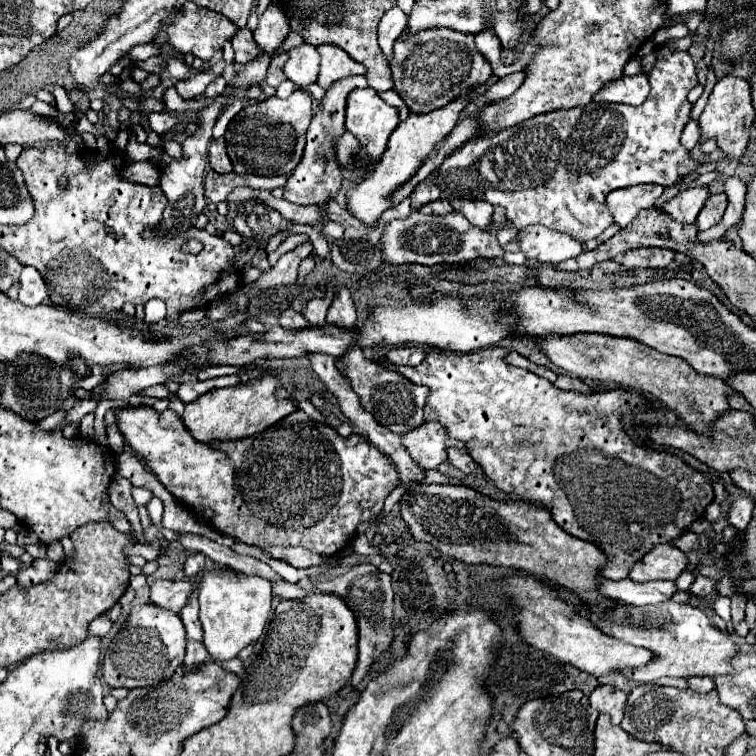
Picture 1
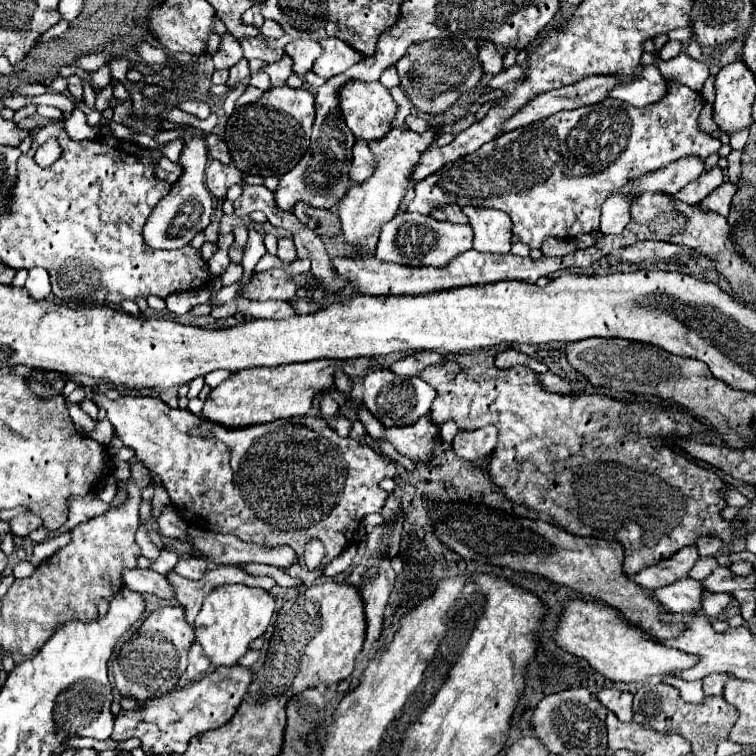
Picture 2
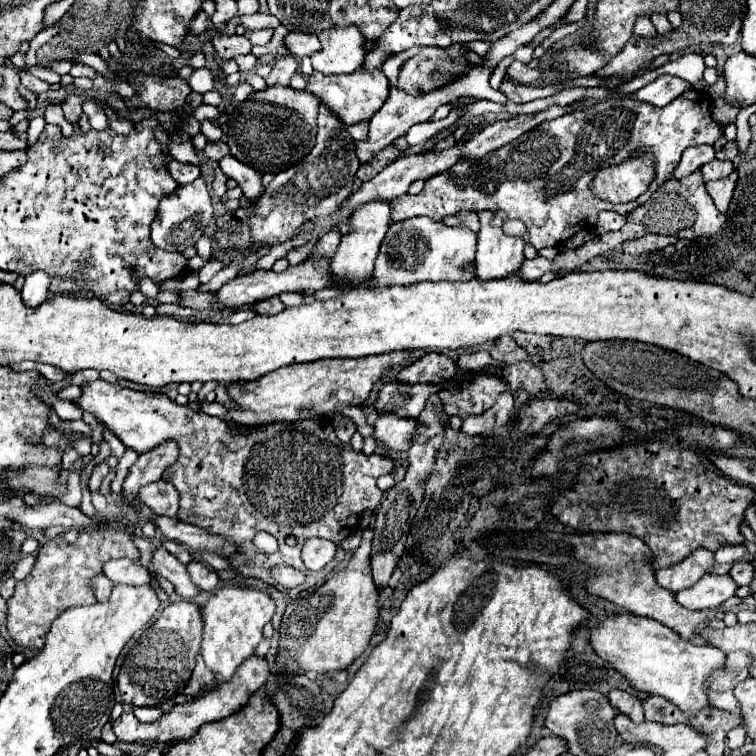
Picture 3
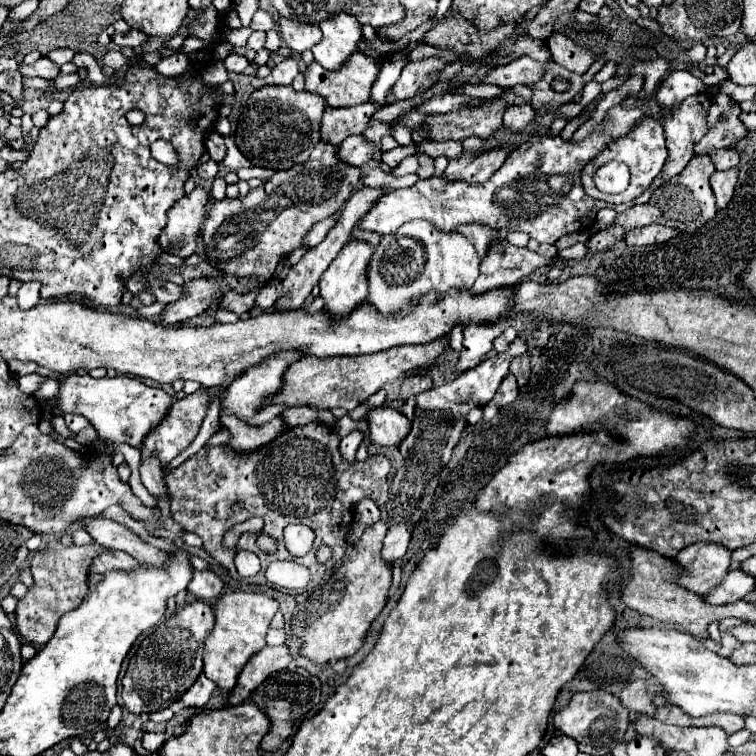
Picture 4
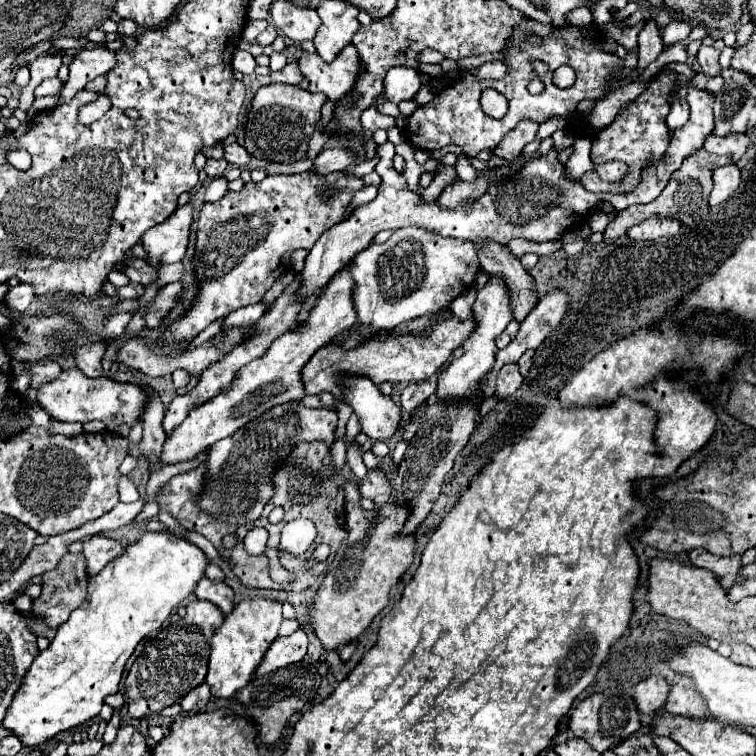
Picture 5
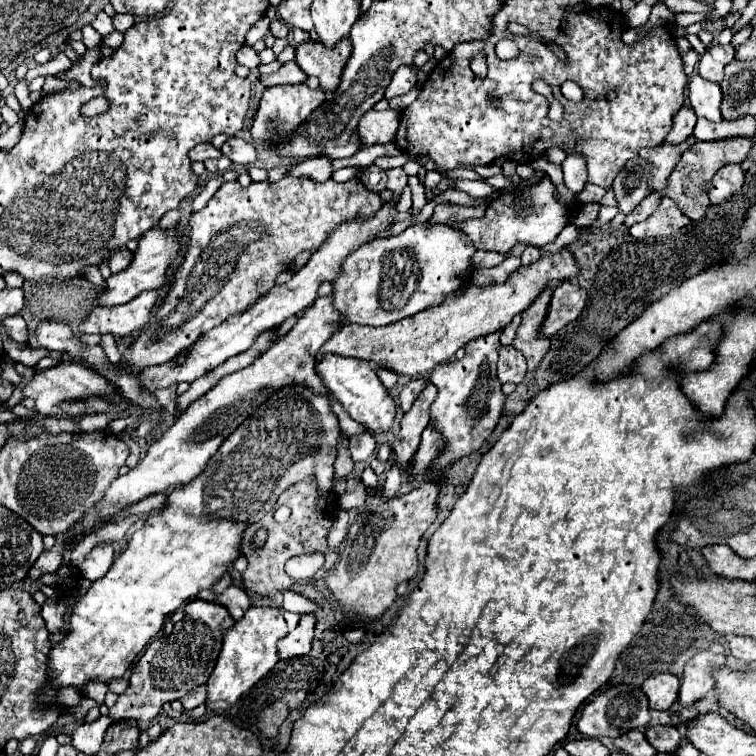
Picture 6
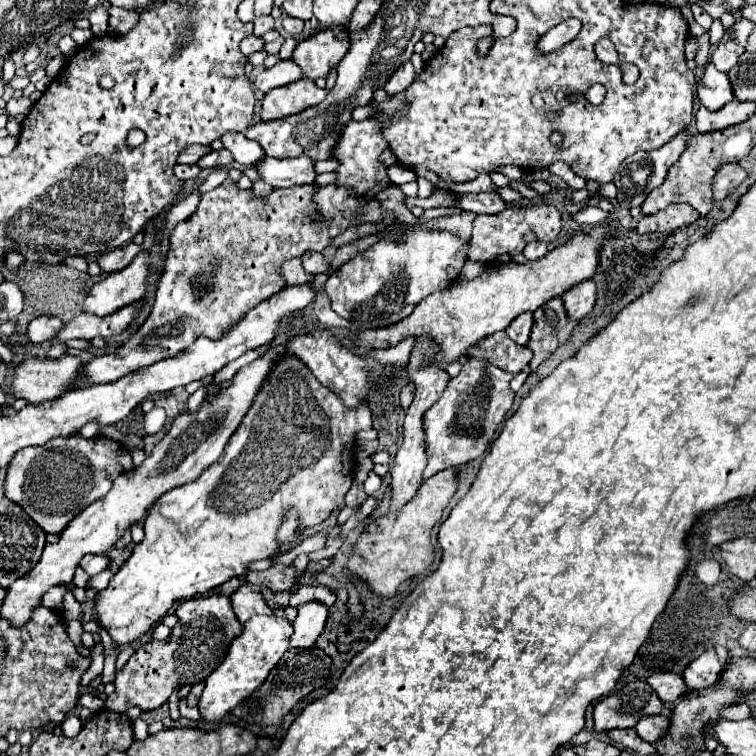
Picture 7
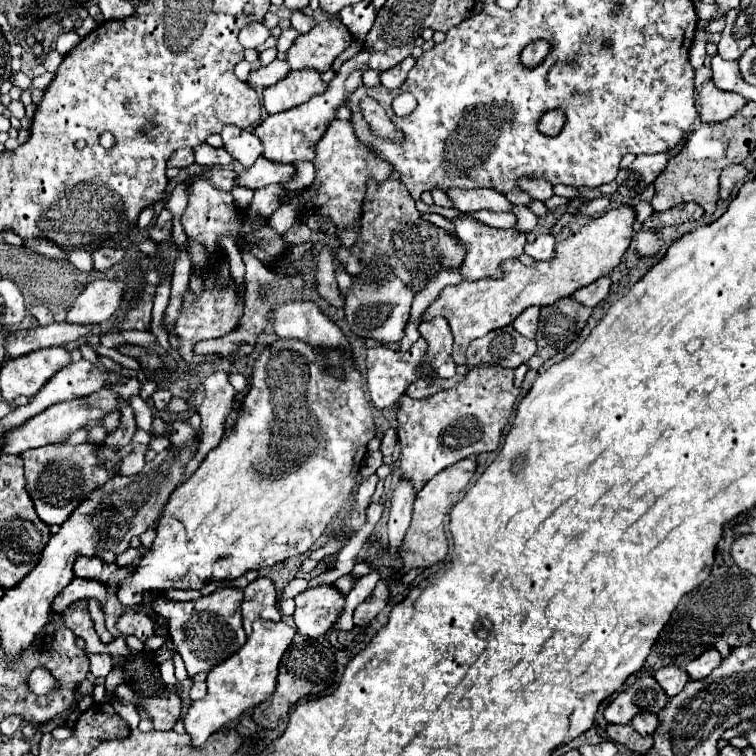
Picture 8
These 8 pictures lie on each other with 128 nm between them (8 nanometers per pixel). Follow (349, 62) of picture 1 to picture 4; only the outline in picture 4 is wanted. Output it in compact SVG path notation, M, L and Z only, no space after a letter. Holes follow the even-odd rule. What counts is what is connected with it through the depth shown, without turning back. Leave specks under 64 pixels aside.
M338 12L330 20L320 24L322 42L312 48L314 60L328 72L336 72L350 54L358 52L362 38L362 24L346 12Z

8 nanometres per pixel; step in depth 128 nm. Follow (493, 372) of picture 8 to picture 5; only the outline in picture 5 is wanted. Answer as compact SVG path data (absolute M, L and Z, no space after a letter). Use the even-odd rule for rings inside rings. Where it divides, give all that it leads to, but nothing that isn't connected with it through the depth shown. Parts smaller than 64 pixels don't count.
M490 276L488 282L478 290L476 302L472 306L472 318L474 318L476 328L468 336L468 340L462 344L464 354L460 358L454 358L446 366L446 370L442 370L440 376L438 376L436 396L442 398L442 400L458 402L458 400L474 398L478 394L478 386L480 386L482 378L492 368L492 364L494 364L494 352L498 350L496 344L494 344L494 340L496 340L496 336L500 336L504 332L504 328L508 326L508 322L514 319L512 310L510 310L510 290L508 290L504 278Z

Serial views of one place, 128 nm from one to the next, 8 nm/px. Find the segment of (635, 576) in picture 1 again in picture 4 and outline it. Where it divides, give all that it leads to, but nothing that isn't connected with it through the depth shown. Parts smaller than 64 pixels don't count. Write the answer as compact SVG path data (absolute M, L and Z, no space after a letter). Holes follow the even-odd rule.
M698 542L678 552L674 562L682 568L678 584L696 594L708 594L722 582L730 566L730 550L712 542Z

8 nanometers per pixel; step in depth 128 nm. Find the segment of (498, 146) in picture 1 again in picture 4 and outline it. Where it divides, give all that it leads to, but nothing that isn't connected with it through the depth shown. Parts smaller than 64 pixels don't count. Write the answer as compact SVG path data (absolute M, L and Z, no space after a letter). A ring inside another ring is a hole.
M700 92L700 94L694 94L694 96L690 96L690 98L686 98L686 100L682 100L674 110L672 110L672 114L670 114L670 118L666 120L666 124L664 124L664 128L666 128L666 148L668 148L668 157L666 158L666 164L664 164L664 168L662 168L662 174L660 176L656 176L656 180L654 180L654 184L652 184L652 188L648 188L648 192L646 194L642 194L642 196L638 196L636 200L632 200L632 202L628 202L626 206L612 206L616 212L624 212L624 210L628 210L630 206L634 206L634 204L644 204L646 200L650 200L650 196L652 196L652 192L656 190L656 188L660 188L666 180L670 180L672 176L676 176L678 172L682 172L684 170L684 166L690 162L690 158L694 156L694 144L708 132L708 122L706 122L706 116L708 116L708 108L710 108L710 98L708 98L708 94L704 94L704 92ZM628 96L622 100L620 106L610 108L602 124L584 140L564 140L562 136L550 136L548 130L542 130L528 142L512 150L506 162L492 174L488 182L450 182L444 176L418 180L418 184L414 184L412 188L392 190L388 196L378 200L378 204L374 204L374 208L360 220L360 226L378 234L390 234L404 222L422 218L432 222L442 232L452 232L460 224L478 222L494 230L520 230L530 234L530 238L538 240L540 244L554 244L562 236L584 230L590 226L590 222L594 222L594 216L600 210L602 202L592 200L584 194L580 172L614 140L626 136L642 116L660 120L660 104L654 98Z

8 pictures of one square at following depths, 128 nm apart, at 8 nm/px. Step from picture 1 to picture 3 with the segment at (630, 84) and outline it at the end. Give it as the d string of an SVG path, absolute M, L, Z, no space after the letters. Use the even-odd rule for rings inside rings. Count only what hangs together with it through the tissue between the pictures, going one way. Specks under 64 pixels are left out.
M653 14L651 16L651 21L656 29L657 34L659 35L665 35L672 30L672 26L666 15ZM658 76L652 84L628 94L628 98L632 100L640 100L640 102L648 102L654 106L666 106L670 104L678 94L690 90L692 86L678 78L678 76Z

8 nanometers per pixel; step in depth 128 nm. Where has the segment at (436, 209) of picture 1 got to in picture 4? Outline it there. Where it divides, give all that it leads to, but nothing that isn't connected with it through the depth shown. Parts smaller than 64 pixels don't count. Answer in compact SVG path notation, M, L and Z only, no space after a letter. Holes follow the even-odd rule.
M466 224L466 226L458 226L456 230L472 240L472 244L476 246L476 252L478 252L480 258L486 256L486 248L490 246L490 240L498 238L498 232L492 230L492 228L486 228L484 224L470 224L470 226Z

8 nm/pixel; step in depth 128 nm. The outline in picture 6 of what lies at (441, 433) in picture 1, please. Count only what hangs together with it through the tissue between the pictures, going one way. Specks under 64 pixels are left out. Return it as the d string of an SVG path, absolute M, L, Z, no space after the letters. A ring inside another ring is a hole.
M324 356L322 362L316 364L316 374L326 382L332 394L342 402L346 412L360 422L368 432L382 434L392 428L396 416L396 402L388 394L388 390L378 380L374 368L370 364L362 364L362 360L346 360L344 356Z

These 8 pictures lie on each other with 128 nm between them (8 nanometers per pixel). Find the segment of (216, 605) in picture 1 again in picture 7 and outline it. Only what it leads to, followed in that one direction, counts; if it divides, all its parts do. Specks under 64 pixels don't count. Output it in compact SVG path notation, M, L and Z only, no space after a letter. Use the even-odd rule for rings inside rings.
M252 616L242 632L232 640L224 662L206 678L206 688L200 698L200 714L202 726L218 722L226 716L234 706L238 706L244 698L248 698L270 674L270 670L278 664L282 654L288 650L288 640L292 634L292 624L284 616Z

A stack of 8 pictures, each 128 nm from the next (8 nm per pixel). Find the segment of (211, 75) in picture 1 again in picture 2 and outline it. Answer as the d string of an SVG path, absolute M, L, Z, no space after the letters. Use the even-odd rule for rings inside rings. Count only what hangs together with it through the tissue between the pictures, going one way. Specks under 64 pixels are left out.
M224 34L222 36L222 44L220 44L220 50L212 56L214 60L214 68L216 70L222 70L222 68L232 68L238 60L242 58L242 48L238 44L238 40L230 34Z

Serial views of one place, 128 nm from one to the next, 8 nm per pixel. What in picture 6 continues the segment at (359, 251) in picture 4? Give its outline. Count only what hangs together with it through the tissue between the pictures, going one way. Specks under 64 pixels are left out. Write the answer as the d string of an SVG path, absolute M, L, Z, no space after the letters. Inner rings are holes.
M332 296L316 298L316 302L298 318L294 328L288 334L280 336L258 360L254 360L254 364L250 364L234 374L224 376L222 382L218 382L202 398L198 398L194 404L190 404L188 410L182 412L178 416L178 420L162 434L162 438L158 442L150 444L150 448L148 448L146 456L140 460L140 464L136 468L132 468L128 474L118 476L110 484L110 488L106 490L106 496L98 502L98 508L92 510L90 514L86 514L86 518L82 522L78 522L76 528L84 530L84 532L90 528L96 528L106 518L114 516L116 512L124 510L126 506L130 506L150 494L170 492L170 490L194 480L198 474L202 474L202 470L206 468L206 462L218 450L218 446L254 412L254 408L262 406L274 392L282 390L284 386L304 386L320 396L330 398L332 412L338 416L340 428L344 430L346 438L366 432L366 428L362 428L356 420L350 418L350 414L342 408L342 404L326 388L322 378L314 372L316 352L332 336L332 332L342 328L342 324L346 324L346 322L348 322L346 316L342 312L336 312Z

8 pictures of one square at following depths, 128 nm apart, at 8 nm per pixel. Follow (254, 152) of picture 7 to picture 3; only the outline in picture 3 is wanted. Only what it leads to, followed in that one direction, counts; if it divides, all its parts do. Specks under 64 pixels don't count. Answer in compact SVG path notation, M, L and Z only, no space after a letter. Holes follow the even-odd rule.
M208 119L201 122L201 133L208 141L220 140L223 136L222 131L217 131L216 126ZM226 156L220 160L220 168L222 172L236 180L240 190L242 190L242 196L246 196L252 204L262 196L264 192L264 186L262 186L262 174L254 172L254 168L238 162L234 156Z

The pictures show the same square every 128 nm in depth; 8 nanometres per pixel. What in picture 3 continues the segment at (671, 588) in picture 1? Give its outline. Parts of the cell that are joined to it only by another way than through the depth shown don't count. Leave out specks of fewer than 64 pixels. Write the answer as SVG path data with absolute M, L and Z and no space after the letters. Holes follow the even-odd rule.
M706 574L692 588L676 592L676 602L688 610L718 608L720 604L724 604L728 598L734 596L736 588L738 586L734 584L734 580L728 574L724 574L724 576Z

